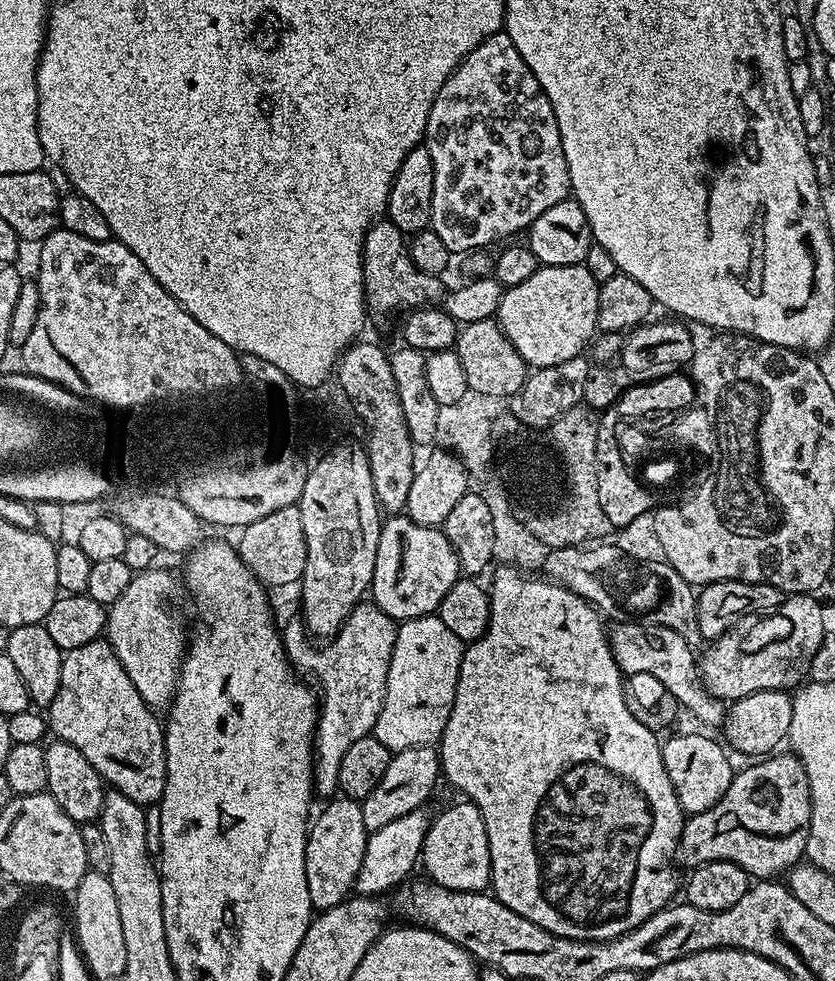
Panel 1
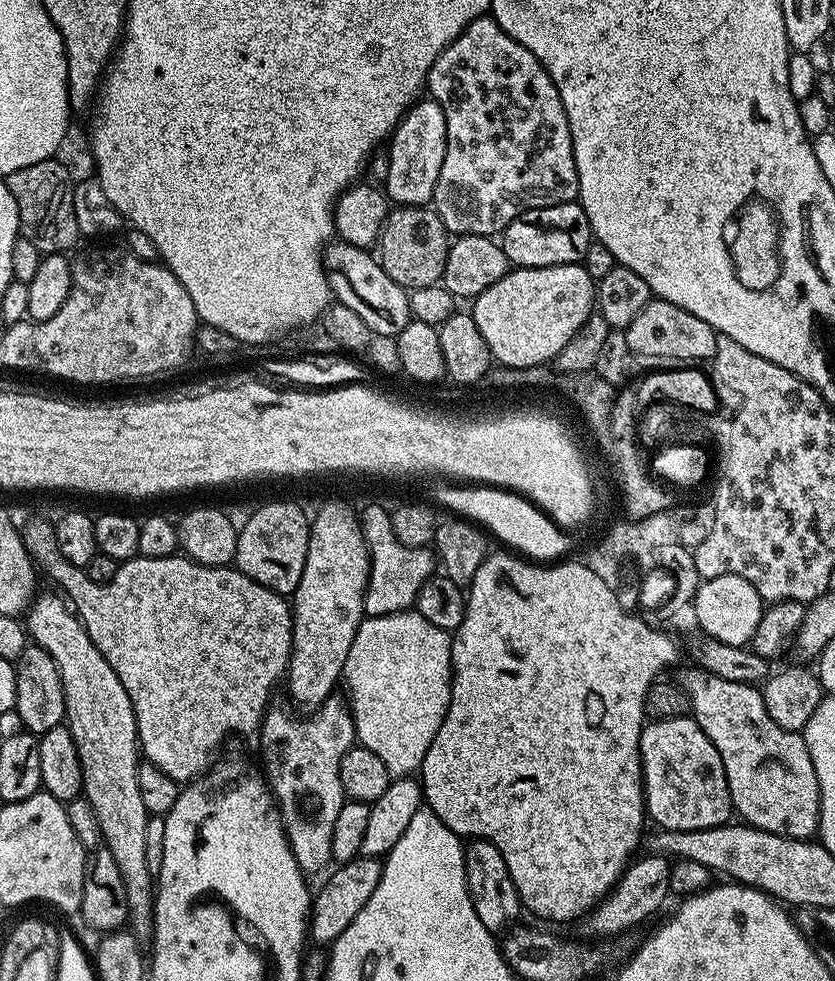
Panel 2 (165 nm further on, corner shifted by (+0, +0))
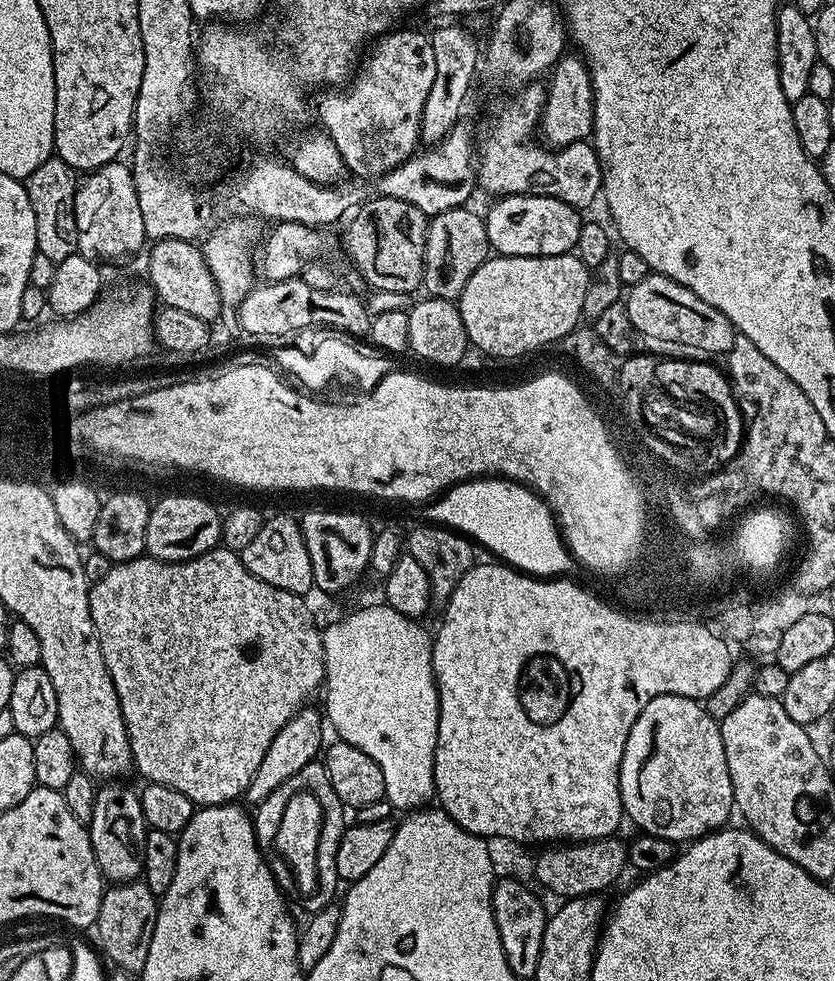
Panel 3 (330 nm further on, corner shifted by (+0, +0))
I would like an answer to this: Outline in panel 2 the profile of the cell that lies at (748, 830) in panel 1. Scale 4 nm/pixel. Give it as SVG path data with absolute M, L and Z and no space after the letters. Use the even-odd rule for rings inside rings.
M641 855L639 858L633 859L628 867L624 869L624 875L616 881L616 885L608 891L608 895L591 908L586 916L580 917L578 927L580 927L579 935L584 938L596 938L592 936L618 936L622 932L628 932L635 924L640 924L643 920L648 920L660 907L664 904L664 899L669 899L668 891L668 869L670 867L669 857L666 856L649 856Z

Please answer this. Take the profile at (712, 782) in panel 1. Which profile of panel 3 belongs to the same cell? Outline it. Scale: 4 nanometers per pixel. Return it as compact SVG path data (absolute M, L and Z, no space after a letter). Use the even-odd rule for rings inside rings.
M674 694L646 702L626 738L626 750L622 754L620 797L625 817L629 821L632 819L641 833L673 842L691 842L729 823L728 815L734 812L733 794L734 786L730 766L726 766L720 725L707 713L703 703L691 696Z

